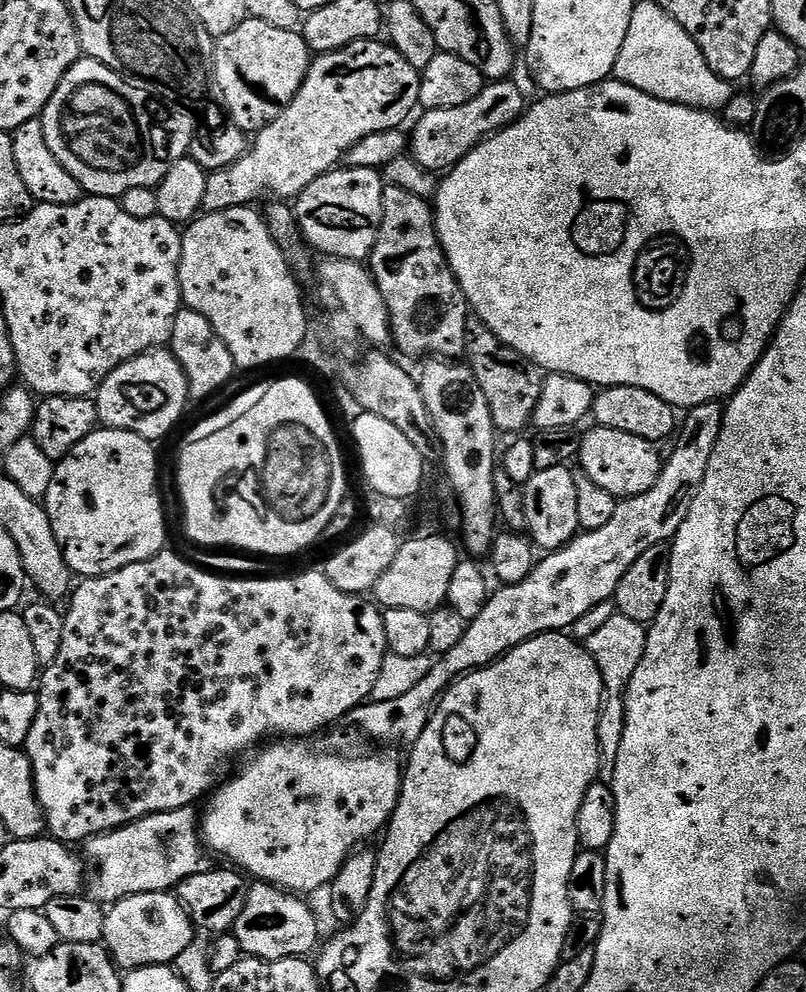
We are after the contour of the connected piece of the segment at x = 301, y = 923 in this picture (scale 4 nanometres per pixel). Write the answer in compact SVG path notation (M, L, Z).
M256 882L248 889L248 898L234 929L241 953L253 960L299 960L307 957L316 944L316 916L299 895Z

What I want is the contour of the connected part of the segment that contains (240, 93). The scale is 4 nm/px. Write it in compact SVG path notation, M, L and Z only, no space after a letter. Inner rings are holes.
M251 18L243 20L230 34L219 37L215 44L216 61L211 61L210 68L214 73L214 88L224 99L227 119L231 123L233 120L239 131L255 134L294 102L308 73L308 44L299 31L282 30Z

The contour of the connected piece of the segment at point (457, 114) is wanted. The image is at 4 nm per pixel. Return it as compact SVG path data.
M511 79L485 83L484 89L466 106L450 110L427 110L424 117L410 132L410 156L420 168L435 174L444 174L452 169L470 150L474 150L495 132L508 128L526 111L524 96Z

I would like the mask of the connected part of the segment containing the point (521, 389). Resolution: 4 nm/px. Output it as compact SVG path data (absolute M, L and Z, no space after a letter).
M469 326L466 330L464 352L466 363L472 369L478 386L482 386L482 394L486 394L486 402L490 402L490 414L494 418L497 433L523 433L520 431L532 424L538 398L542 398L546 375L544 369L527 360L525 356L518 355L512 348L504 347L500 339L483 326Z

